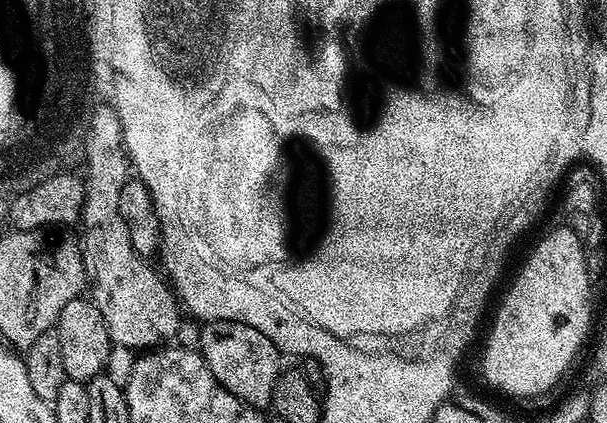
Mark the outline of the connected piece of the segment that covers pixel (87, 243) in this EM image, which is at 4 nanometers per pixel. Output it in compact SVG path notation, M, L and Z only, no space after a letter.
M108 102L101 103L101 109L95 116L95 121L92 124L92 140L88 140L88 152L96 158L90 166L94 172L92 176L87 176L84 184L84 209L80 212L80 219L78 221L78 243L80 246L80 253L82 254L82 262L84 263L84 279L86 281L87 291L90 293L90 299L96 305L98 311L102 314L102 318L108 327L108 333L112 339L113 345L120 345L122 347L131 348L133 350L152 350L157 346L163 345L165 342L177 335L182 327L182 320L180 320L180 312L182 313L181 305L178 303L177 297L174 295L173 289L170 287L169 281L165 279L159 271L156 272L152 268L148 268L149 261L141 258L134 250L134 246L130 242L130 230L126 230L126 222L122 222L122 214L118 214L118 197L122 195L122 186L130 178L130 161L124 150L124 131L120 125L120 116L115 113L113 105Z

